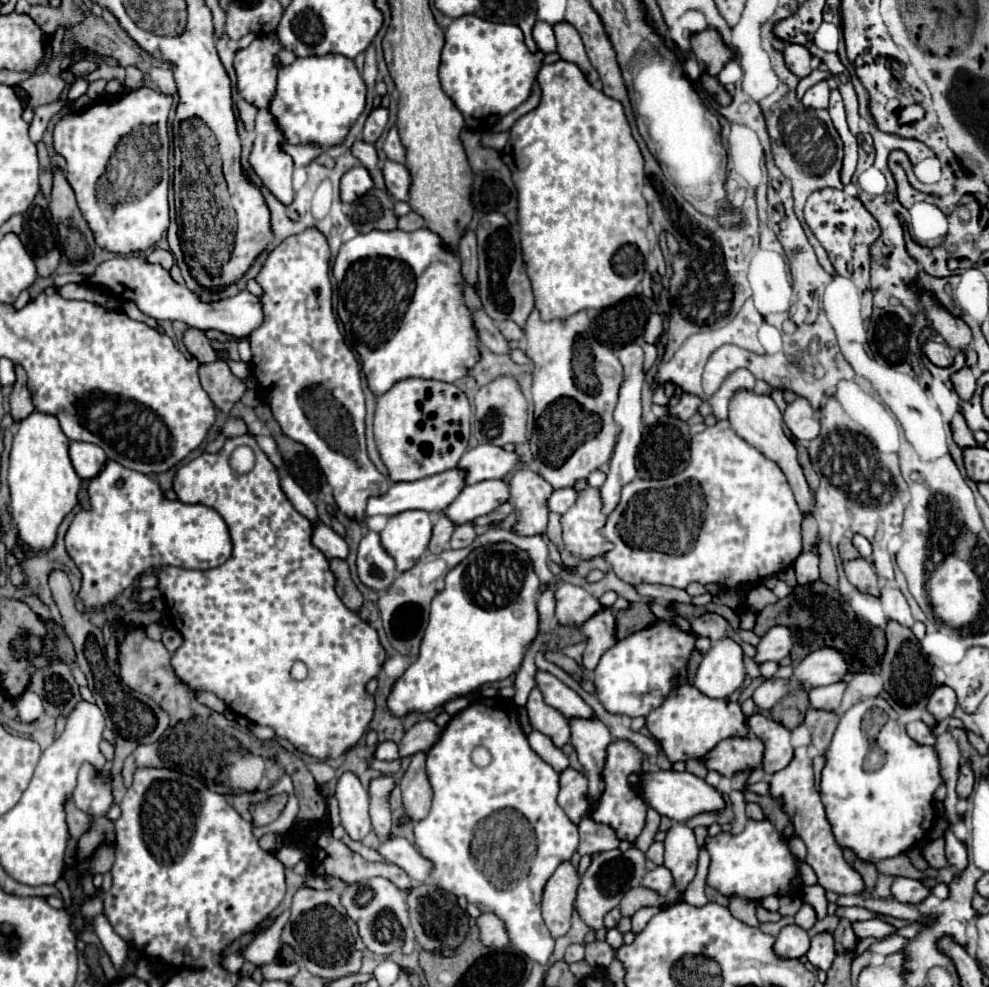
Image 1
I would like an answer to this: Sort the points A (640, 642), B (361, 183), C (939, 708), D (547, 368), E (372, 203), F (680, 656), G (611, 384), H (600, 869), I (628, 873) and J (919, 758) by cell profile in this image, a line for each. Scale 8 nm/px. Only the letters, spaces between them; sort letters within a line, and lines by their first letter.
A F
B
C
D G
E
H I
J

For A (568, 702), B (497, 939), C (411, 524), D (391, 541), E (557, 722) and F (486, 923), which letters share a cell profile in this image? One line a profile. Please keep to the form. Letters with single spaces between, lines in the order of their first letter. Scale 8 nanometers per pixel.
A
B F
C D
E

